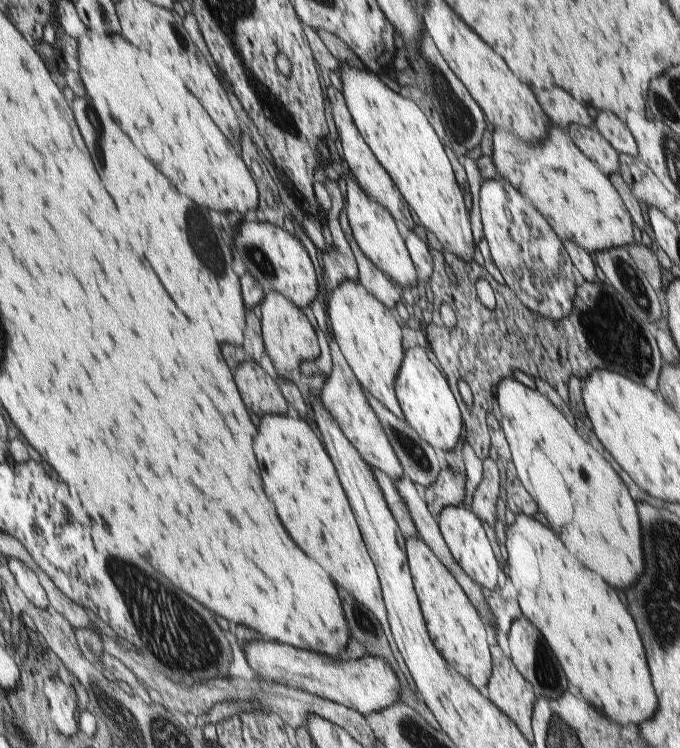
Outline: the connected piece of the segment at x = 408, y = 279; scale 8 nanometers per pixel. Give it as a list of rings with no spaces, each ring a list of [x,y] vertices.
[[[338,167],[338,174],[346,174],[346,199],[345,209],[346,216],[348,217],[352,234],[355,236],[356,244],[358,248],[362,250],[362,254],[388,278],[395,280],[396,284],[404,288],[405,286],[414,286],[416,282],[419,282],[419,278],[416,278],[416,270],[414,270],[414,264],[408,256],[408,249],[404,244],[404,238],[400,236],[396,224],[394,224],[394,218],[386,208],[380,206],[378,202],[372,200],[365,192],[350,178],[349,171],[347,169]]]

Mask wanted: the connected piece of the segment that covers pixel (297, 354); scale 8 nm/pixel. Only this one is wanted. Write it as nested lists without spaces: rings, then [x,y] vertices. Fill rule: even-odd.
[[[281,292],[265,294],[260,304],[262,312],[261,331],[265,351],[268,354],[276,373],[280,378],[292,382],[293,370],[299,370],[304,361],[316,360],[320,356],[316,332],[310,324],[310,320],[304,316],[301,308],[289,298],[282,296]]]

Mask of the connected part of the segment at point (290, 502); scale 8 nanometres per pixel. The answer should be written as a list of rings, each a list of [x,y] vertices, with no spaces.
[[[266,414],[258,420],[258,423],[258,456],[262,456],[262,480],[266,480],[266,492],[270,492],[270,500],[274,500],[274,508],[278,508],[278,516],[282,516],[282,524],[290,528],[290,536],[294,536],[294,540],[298,540],[298,544],[306,548],[306,554],[312,560],[316,560],[324,568],[324,572],[332,580],[337,581],[338,586],[344,588],[344,592],[348,592],[348,596],[354,598],[358,604],[362,604],[378,619],[390,646],[394,648],[396,658],[400,658],[390,624],[386,622],[386,604],[380,592],[376,566],[366,552],[366,544],[358,532],[358,524],[350,508],[350,502],[342,484],[338,482],[336,468],[332,466],[332,460],[328,458],[322,442],[312,432],[312,428],[298,416]]]

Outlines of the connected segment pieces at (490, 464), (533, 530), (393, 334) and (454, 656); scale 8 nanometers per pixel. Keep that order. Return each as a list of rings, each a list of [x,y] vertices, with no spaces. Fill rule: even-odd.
[[[488,457],[483,460],[482,482],[478,484],[474,498],[472,498],[472,510],[482,521],[494,527],[497,521],[497,500],[500,494],[500,473],[496,459]]]
[[[524,513],[517,514],[514,524],[506,527],[505,546],[508,552],[508,576],[517,590],[522,615],[540,630],[544,640],[550,644],[570,684],[578,686],[590,704],[594,704],[621,727],[628,728],[630,724],[652,719],[657,712],[658,699],[646,664],[648,655],[644,654],[636,624],[628,608],[620,602],[616,590],[610,588],[598,574],[584,568],[582,562],[570,558],[564,544],[550,528]]]
[[[358,280],[341,282],[326,300],[325,307],[328,311],[332,335],[363,390],[370,392],[396,418],[404,420],[405,416],[394,388],[398,368],[402,366],[404,360],[404,350],[402,350],[400,322],[396,320],[392,310],[388,310],[388,307]]]
[[[406,537],[406,554],[408,562],[410,562],[410,572],[414,583],[414,588],[423,612],[423,617],[428,629],[428,634],[432,639],[432,644],[436,647],[436,650],[442,654],[444,660],[449,661],[450,666],[462,674],[469,681],[470,684],[477,685],[477,688],[488,697],[488,688],[486,684],[490,680],[490,650],[488,650],[488,636],[486,636],[486,628],[484,628],[484,622],[482,618],[478,616],[476,608],[472,606],[472,602],[468,600],[468,596],[464,594],[464,590],[460,588],[460,584],[456,582],[454,576],[448,569],[436,558],[436,555],[428,546],[426,541],[423,541],[418,537]]]

